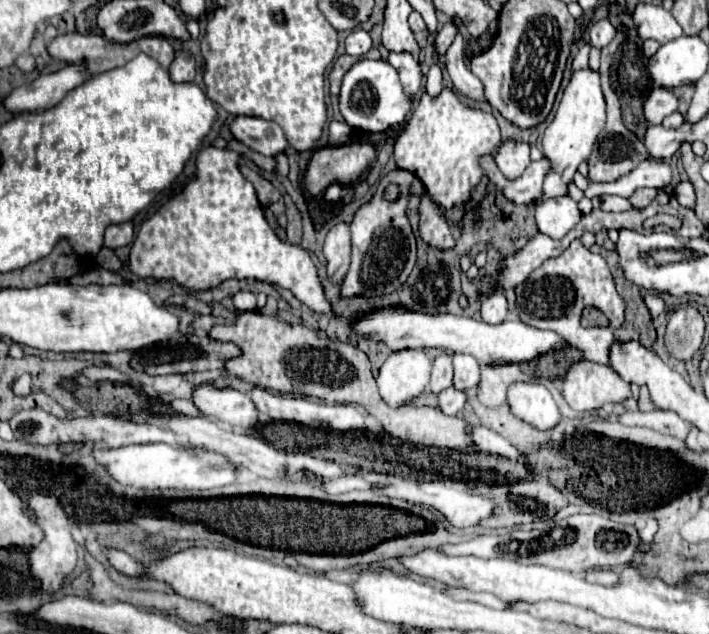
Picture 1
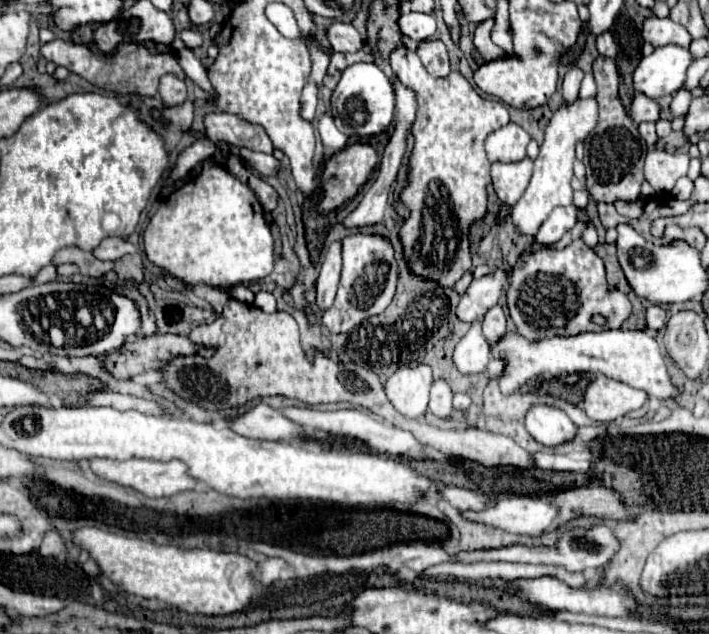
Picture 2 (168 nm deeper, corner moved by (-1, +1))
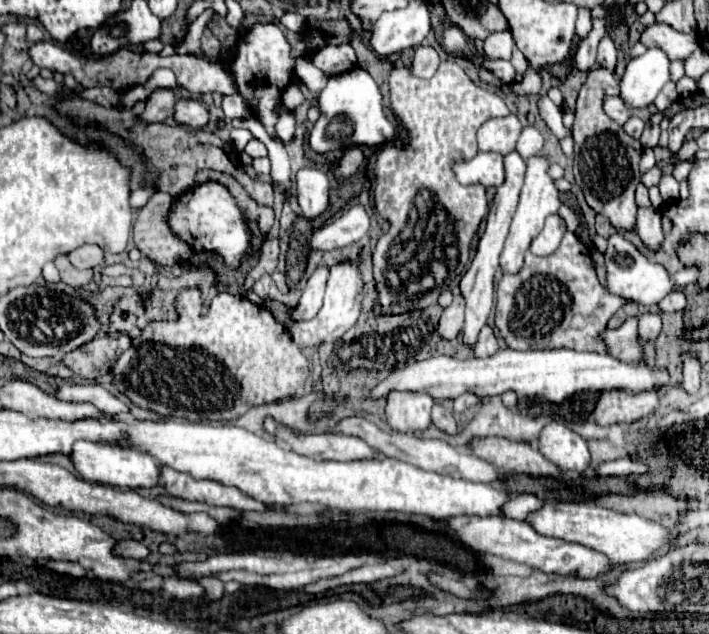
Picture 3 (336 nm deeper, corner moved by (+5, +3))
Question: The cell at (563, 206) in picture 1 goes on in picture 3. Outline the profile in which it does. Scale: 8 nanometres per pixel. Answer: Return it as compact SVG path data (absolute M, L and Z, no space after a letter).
M550 215L550 217L546 219L546 225L544 225L544 229L540 231L540 235L532 241L530 251L532 251L534 255L540 255L540 257L552 255L552 253L558 249L560 239L562 239L564 233L566 233L564 221L562 221L558 215Z

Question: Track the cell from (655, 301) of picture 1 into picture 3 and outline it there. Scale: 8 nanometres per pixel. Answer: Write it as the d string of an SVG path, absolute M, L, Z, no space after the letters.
M646 313L640 317L640 325L638 325L638 335L642 341L654 341L660 333L660 327L662 327L662 321L660 321L660 315L654 315L654 313Z

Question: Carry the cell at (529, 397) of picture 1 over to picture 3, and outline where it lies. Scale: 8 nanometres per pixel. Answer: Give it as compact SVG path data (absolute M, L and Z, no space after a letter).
M552 421L540 433L540 453L570 473L584 473L590 465L588 443L564 423Z

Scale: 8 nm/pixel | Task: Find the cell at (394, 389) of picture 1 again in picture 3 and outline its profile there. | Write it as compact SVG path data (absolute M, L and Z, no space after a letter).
M390 393L386 405L386 423L396 431L420 433L432 425L432 397L426 393Z

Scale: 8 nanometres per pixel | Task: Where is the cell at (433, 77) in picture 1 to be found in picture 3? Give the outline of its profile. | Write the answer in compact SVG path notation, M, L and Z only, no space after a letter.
M416 47L414 49L414 61L410 65L410 73L414 77L430 79L440 65L440 57L432 47Z

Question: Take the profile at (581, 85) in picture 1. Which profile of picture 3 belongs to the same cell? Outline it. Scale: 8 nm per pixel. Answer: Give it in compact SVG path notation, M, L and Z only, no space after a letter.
M530 157L528 161L528 169L526 169L526 179L524 179L524 187L520 193L520 203L518 209L514 213L512 225L510 225L510 233L504 245L504 251L500 255L500 267L502 273L518 273L524 265L524 253L528 251L532 239L542 231L544 227L544 219L552 213L558 211L560 207L560 199L558 199L558 189L554 187L552 177L546 173L548 171L548 161L544 157Z

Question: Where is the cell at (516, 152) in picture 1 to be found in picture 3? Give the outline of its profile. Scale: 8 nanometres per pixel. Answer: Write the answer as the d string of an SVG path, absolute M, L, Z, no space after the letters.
M506 115L498 119L488 119L478 129L478 149L480 151L496 151L500 155L510 153L516 147L522 125L516 115Z

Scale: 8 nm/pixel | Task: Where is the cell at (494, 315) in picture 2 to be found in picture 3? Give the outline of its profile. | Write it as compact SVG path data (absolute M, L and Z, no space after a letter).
M486 325L486 327L480 331L480 337L478 337L476 345L474 345L474 355L476 355L476 357L490 357L490 355L494 355L496 351L498 351L496 335L494 335L492 327Z

